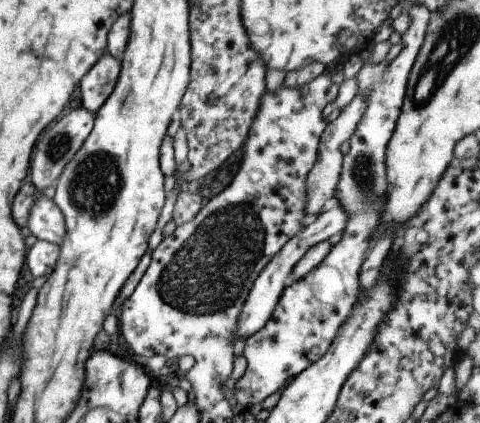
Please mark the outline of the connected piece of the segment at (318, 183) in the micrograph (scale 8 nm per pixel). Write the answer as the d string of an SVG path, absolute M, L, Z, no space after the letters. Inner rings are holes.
M356 95L353 101L345 109L342 109L339 116L327 124L323 135L321 136L317 159L313 169L307 176L307 203L305 203L305 215L308 220L312 220L321 213L325 201L329 201L331 197L335 195L337 189L337 183L339 183L340 175L342 172L342 161L344 159L343 153L341 153L341 144L343 142L349 142L351 135L355 133L355 127L359 125L363 113L365 113L365 105L367 105L367 97L365 95Z

